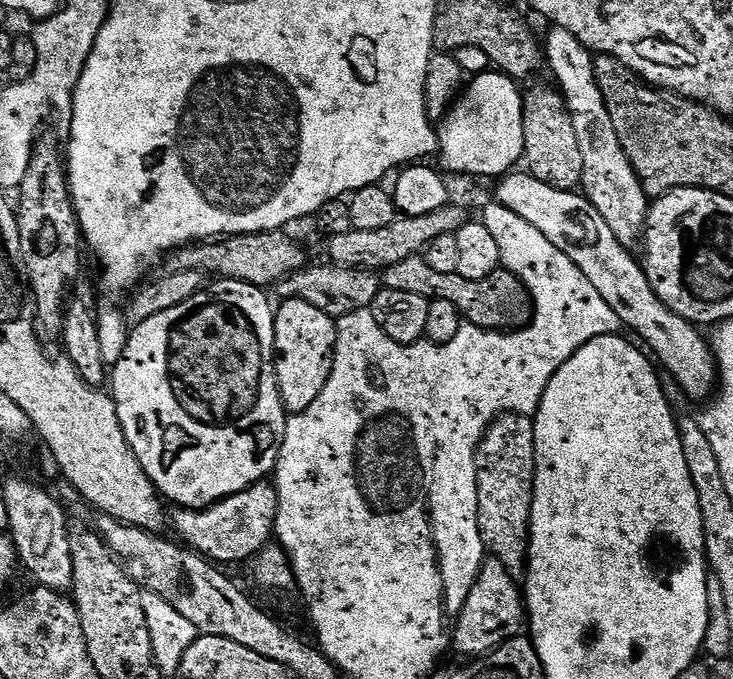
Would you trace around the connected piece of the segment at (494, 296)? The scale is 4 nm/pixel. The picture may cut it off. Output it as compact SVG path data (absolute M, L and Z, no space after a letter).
M423 255L406 258L392 268L383 269L383 287L394 290L410 290L410 294L422 294L452 302L467 323L484 328L487 332L507 332L528 327L534 315L534 296L512 270L497 270L486 278L467 280L459 274L438 274L428 266Z

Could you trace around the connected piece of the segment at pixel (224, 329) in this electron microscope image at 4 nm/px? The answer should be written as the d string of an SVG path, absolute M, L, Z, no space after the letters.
M220 278L213 284L216 284L213 288L211 285L207 290L194 294L194 298L170 310L162 310L162 314L154 314L154 318L146 318L146 322L135 325L131 329L122 358L110 372L110 395L116 401L118 418L122 422L126 442L130 442L142 470L152 479L152 484L161 497L168 502L173 500L173 505L182 508L208 508L219 500L225 500L228 496L246 490L251 484L257 484L260 480L271 477L276 471L276 463L280 457L288 425L289 413L284 410L276 381L276 343L274 342L276 313L274 304L268 301L269 293L265 289L241 280Z

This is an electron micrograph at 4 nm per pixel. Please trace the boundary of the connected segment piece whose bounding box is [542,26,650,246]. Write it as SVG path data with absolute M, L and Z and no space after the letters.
M555 26L547 29L548 37L542 40L542 56L546 68L552 71L555 87L564 98L570 118L574 122L574 134L578 134L578 150L582 150L582 192L588 201L606 218L606 226L614 230L614 238L625 246L639 245L644 235L644 223L648 220L650 198L640 184L634 166L618 142L614 122L610 122L610 112L602 98L602 90L596 81L596 62L570 30Z

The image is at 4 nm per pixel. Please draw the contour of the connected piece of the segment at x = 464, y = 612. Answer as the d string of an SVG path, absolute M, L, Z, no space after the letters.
M488 558L478 570L470 594L466 594L466 602L456 618L450 640L454 648L468 656L464 658L479 658L521 635L525 624L526 605L517 577L512 576L502 562Z

